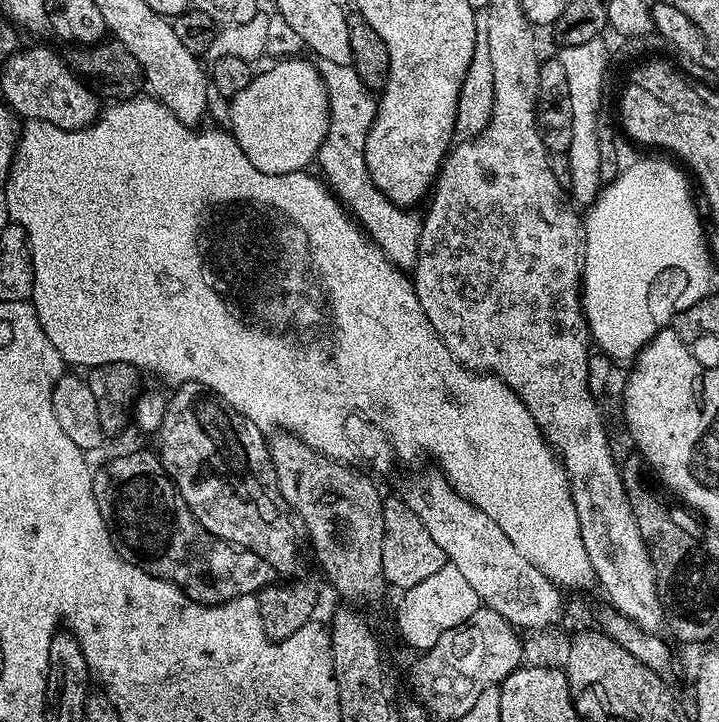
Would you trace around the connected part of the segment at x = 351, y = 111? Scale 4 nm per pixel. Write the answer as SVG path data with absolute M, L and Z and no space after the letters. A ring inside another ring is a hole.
M320 60L318 67L320 76L324 80L324 84L328 89L328 133L324 139L324 144L320 148L318 157L318 165L324 171L327 183L335 192L340 202L351 212L356 222L360 224L366 233L367 239L371 240L377 248L381 248L388 257L391 264L396 265L401 270L415 269L416 259L418 258L418 246L420 245L420 226L422 223L419 215L415 216L415 211L409 210L407 207L393 204L391 200L387 200L379 190L374 186L374 182L368 173L366 166L366 158L364 157L364 147L366 146L366 138L368 137L368 127L372 125L374 115L373 109L368 108L368 96L370 89L362 82L362 78L353 75L352 88L336 88L339 84L344 84L348 80L349 69L341 66L338 62L326 62Z

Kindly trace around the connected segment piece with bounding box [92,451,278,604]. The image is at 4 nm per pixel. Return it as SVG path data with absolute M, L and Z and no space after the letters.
M155 451L128 452L125 456L114 457L100 469L97 467L92 473L92 489L116 547L152 576L178 585L191 600L200 604L224 604L239 596L251 596L277 579L276 569L261 556L210 534L210 530L200 525Z

